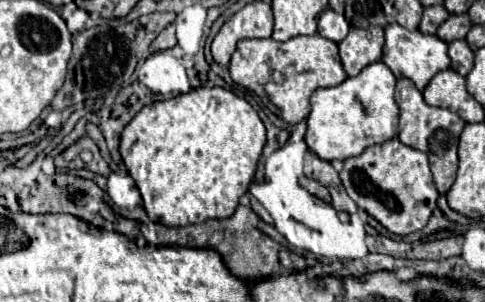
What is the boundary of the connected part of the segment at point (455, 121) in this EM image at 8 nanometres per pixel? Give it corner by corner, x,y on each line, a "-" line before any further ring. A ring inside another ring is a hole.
400,78
396,84
396,104
400,108
400,124
398,124
398,136
406,146
412,146
420,152
426,152
430,158
430,166
434,168
434,186
440,194
446,194
456,180
458,170
458,136
466,122
452,110
446,108
434,108
428,106
422,98
422,92
414,86
412,80

